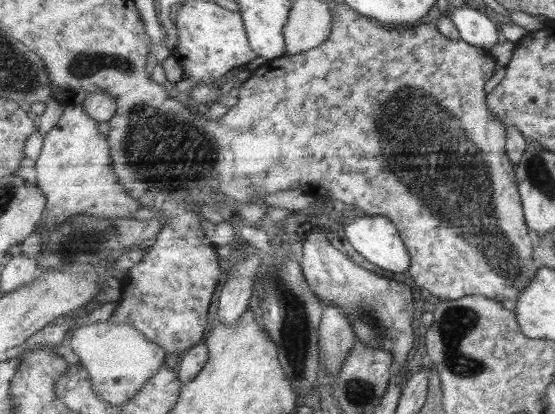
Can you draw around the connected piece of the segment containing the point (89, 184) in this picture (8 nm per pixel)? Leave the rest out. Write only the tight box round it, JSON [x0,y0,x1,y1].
[35,104,142,229]

